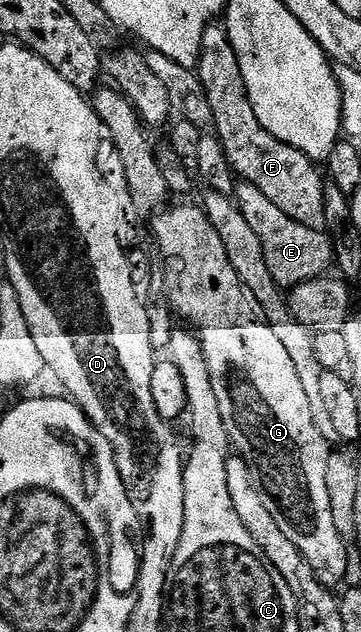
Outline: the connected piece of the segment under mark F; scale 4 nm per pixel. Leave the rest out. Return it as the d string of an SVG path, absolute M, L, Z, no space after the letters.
M210 24L203 32L201 59L195 73L203 84L203 92L207 92L215 137L221 141L234 175L240 181L250 182L259 188L259 192L263 192L279 212L287 212L291 220L312 230L325 230L324 190L327 184L322 171L321 174L317 171L320 170L318 163L303 156L303 152L283 144L283 140L275 140L275 136L255 120L255 108L251 108L251 100L243 84L243 72L239 72L239 60L235 56L235 48L231 48L224 25Z

